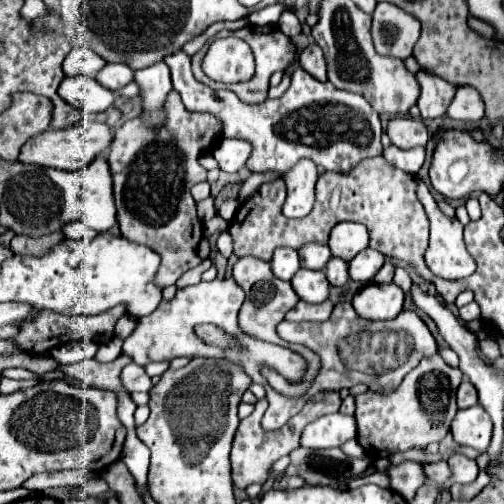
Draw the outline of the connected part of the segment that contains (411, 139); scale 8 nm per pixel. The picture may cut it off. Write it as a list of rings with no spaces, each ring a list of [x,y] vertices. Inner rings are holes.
[[[409,116],[389,120],[387,134],[389,134],[391,142],[397,148],[403,148],[403,150],[417,148],[417,146],[425,146],[427,140],[429,140],[429,134],[427,134],[425,124],[421,120],[409,118]]]

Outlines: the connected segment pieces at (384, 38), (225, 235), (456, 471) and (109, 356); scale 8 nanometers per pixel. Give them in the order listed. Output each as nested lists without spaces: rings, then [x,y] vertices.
[[[389,2],[377,4],[371,34],[379,54],[395,56],[401,60],[409,58],[419,38],[419,32],[421,24],[415,16]]]
[[[221,232],[221,234],[219,234],[219,238],[217,238],[217,250],[219,250],[223,256],[231,256],[233,244],[231,244],[229,232]]]
[[[453,454],[449,460],[447,460],[449,468],[451,468],[451,478],[447,480],[445,484],[445,490],[449,490],[453,484],[471,484],[475,478],[477,478],[477,462],[467,458],[467,456],[461,456],[461,454]]]
[[[115,336],[109,342],[101,344],[96,353],[97,361],[101,363],[112,362],[122,353],[123,340]]]

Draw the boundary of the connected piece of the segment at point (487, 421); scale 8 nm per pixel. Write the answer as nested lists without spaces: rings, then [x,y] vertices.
[[[479,404],[459,410],[451,424],[451,434],[457,444],[471,446],[477,452],[487,452],[493,436],[491,418]]]

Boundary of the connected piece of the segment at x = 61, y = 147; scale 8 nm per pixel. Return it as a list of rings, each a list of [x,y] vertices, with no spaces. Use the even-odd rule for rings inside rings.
[[[81,120],[69,128],[63,130],[53,130],[49,128],[47,132],[41,132],[39,136],[33,136],[23,144],[19,162],[27,164],[39,164],[39,166],[51,166],[59,170],[79,170],[87,166],[91,160],[95,160],[99,154],[103,154],[113,140],[113,130],[97,120]]]

